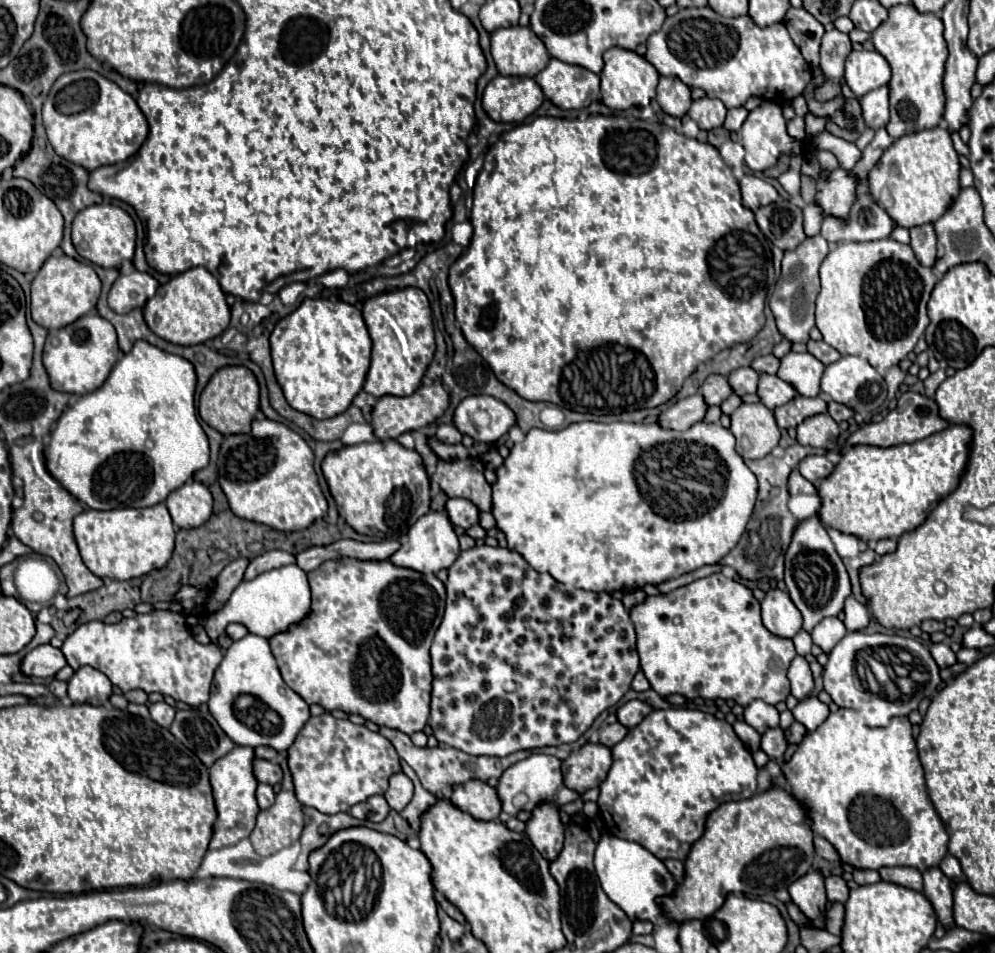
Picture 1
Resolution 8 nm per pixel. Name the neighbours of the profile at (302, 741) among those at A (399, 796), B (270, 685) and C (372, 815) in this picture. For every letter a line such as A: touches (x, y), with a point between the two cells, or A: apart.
A: touches (388, 781)
B: touches (297, 734)
C: touches (365, 800)

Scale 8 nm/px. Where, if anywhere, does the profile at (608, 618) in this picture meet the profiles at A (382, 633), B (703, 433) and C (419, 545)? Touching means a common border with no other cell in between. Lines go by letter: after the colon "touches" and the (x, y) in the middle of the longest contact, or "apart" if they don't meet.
A: touches (430, 653)
B: touches (553, 576)
C: touches (455, 559)

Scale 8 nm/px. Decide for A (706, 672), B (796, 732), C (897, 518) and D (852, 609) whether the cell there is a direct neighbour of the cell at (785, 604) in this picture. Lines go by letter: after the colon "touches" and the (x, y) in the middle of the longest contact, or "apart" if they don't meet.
A: touches (769, 630)
B: apart
C: apart
D: apart

